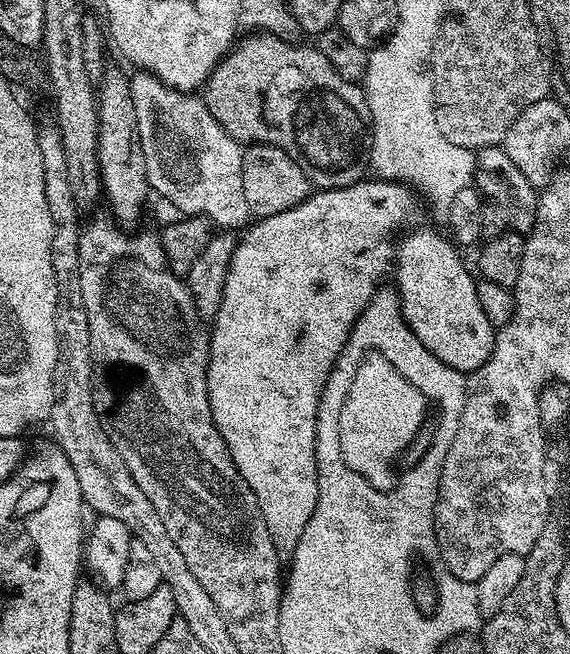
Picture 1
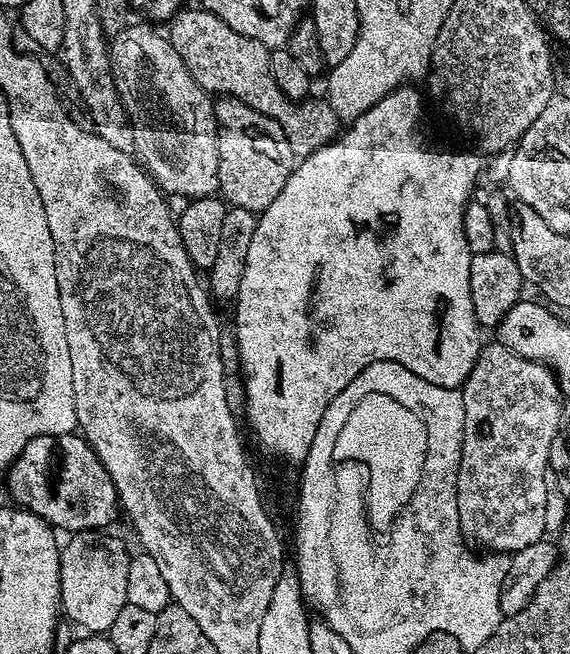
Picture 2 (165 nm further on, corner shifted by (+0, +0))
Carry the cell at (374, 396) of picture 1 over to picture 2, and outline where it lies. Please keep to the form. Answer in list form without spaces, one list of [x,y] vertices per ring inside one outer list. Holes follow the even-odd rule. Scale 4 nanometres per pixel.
[[[384,394],[364,400],[341,437],[342,454],[359,457],[373,472],[373,490],[369,493],[369,512],[376,528],[386,528],[391,515],[404,500],[420,475],[420,460],[426,456],[426,428],[415,412],[406,410]]]

